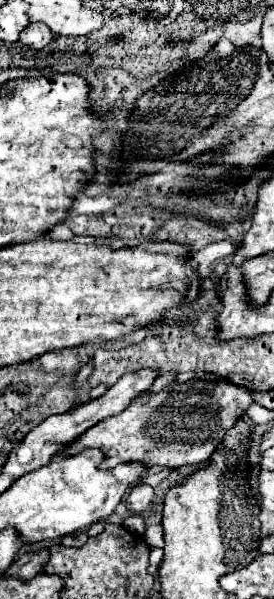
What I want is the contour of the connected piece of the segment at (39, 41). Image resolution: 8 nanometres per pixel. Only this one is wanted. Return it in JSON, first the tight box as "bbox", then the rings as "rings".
{"bbox":[20,22,54,50],"rings":[[[36,22],[28,24],[20,34],[20,42],[30,48],[36,48],[36,50],[50,44],[52,38],[54,38],[54,32],[50,32],[44,24],[36,24]]]}

